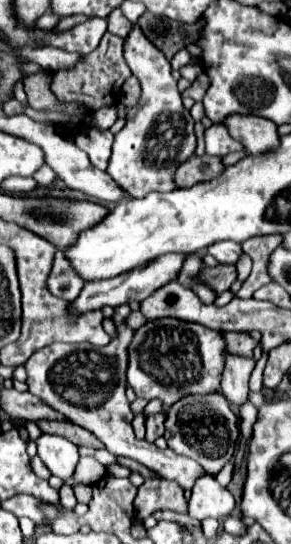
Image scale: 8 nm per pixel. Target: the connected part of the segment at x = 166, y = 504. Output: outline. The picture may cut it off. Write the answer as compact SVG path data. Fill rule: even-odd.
M145 480L135 498L135 512L141 520L157 510L175 510L187 514L187 500L179 484L169 480Z

